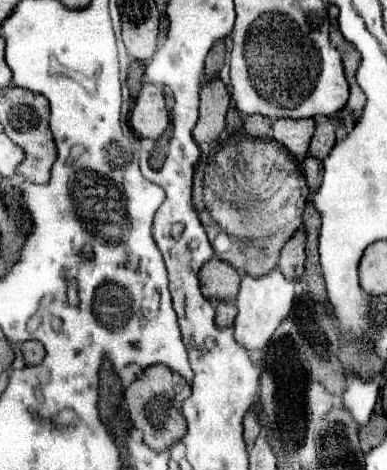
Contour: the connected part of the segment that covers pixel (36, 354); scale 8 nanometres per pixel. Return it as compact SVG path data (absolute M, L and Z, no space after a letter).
M36 340L24 342L24 344L20 346L20 350L22 350L24 360L26 360L28 366L36 366L36 364L40 364L42 358L44 358L44 346L42 346L42 342L36 342Z

